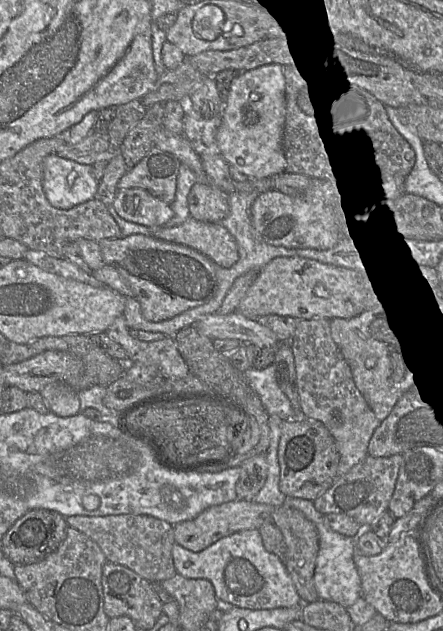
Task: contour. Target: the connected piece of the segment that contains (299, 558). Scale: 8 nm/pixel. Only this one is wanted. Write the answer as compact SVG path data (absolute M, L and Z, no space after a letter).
M279 506L274 510L271 520L281 530L286 543L285 566L294 586L304 603L319 599L314 584L316 559L319 553L319 533L315 524L300 510L293 507Z

